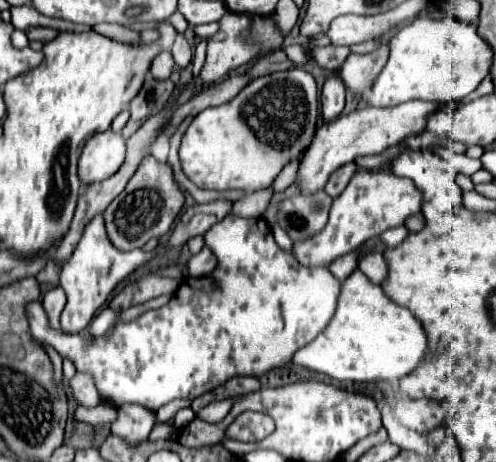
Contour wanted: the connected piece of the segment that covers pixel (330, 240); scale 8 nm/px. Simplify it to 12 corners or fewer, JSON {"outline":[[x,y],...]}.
{"outline":[[357,170],[329,220],[293,242],[303,266],[329,266],[421,210],[387,170]]}

